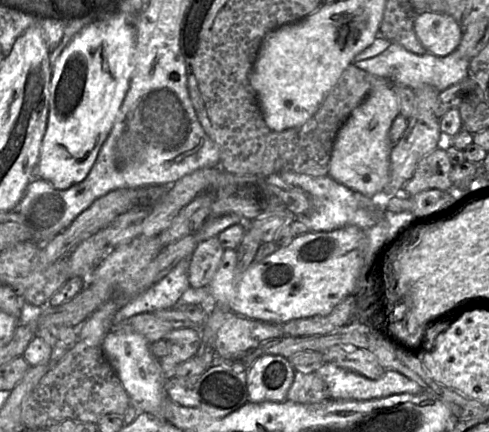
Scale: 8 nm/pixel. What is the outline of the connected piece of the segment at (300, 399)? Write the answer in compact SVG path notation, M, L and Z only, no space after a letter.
M295 372L286 400L300 404L317 404L328 399L326 385L316 372Z

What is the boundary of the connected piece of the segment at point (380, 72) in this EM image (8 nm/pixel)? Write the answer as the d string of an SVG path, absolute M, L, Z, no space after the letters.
M391 43L379 55L355 62L356 67L376 76L387 78L392 86L406 86L414 91L423 86L433 86L438 91L459 83L468 77L469 62L471 59L462 56L456 49L447 56L435 56L430 53L414 54L402 45Z

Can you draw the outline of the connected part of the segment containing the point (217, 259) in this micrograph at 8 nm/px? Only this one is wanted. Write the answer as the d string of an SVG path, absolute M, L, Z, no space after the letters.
M213 237L196 244L190 255L188 272L190 287L208 287L221 262L224 250L218 237Z

